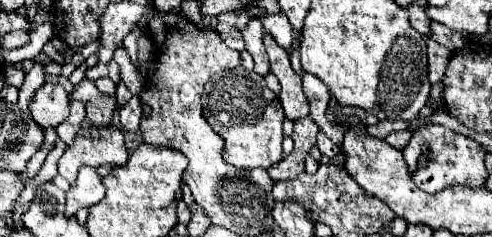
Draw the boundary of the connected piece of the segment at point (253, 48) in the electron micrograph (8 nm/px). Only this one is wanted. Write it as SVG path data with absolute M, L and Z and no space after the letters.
M251 19L241 33L245 37L247 51L255 59L255 71L265 77L269 73L269 59L267 59L267 53L263 47L263 25L261 25L261 21Z

